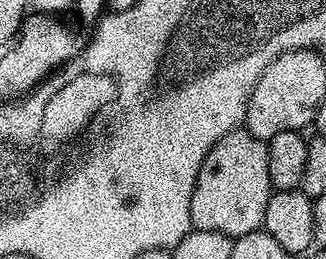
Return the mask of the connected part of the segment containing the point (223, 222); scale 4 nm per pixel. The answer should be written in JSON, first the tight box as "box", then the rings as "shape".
{"box":[191,128,273,240],"shape":[[[240,128],[221,136],[217,144],[205,156],[201,164],[201,172],[197,176],[197,184],[193,188],[191,201],[191,224],[196,230],[205,232],[221,232],[232,240],[252,234],[260,229],[265,220],[265,204],[269,204],[273,187],[269,180],[269,156],[267,155],[267,142],[262,138],[253,136],[245,128]]]}

